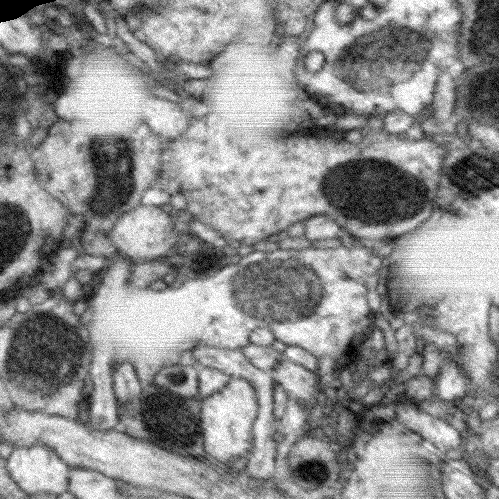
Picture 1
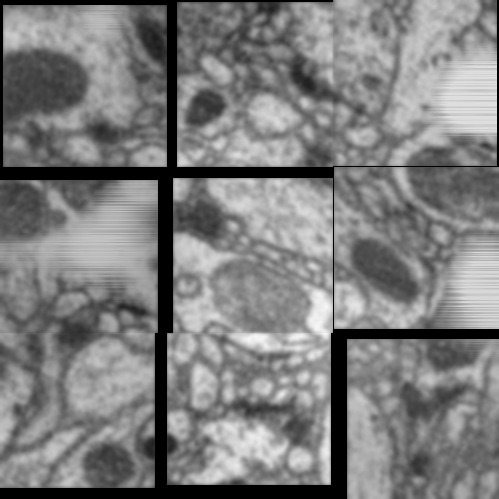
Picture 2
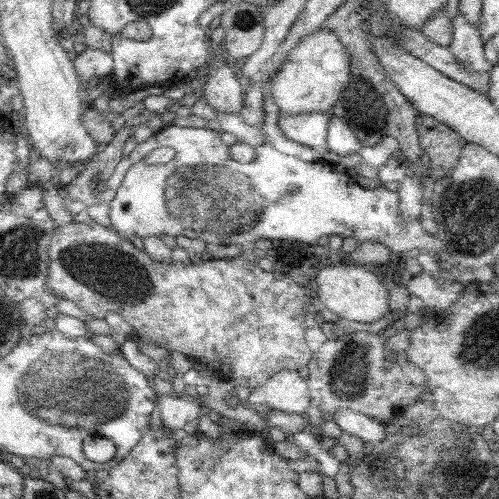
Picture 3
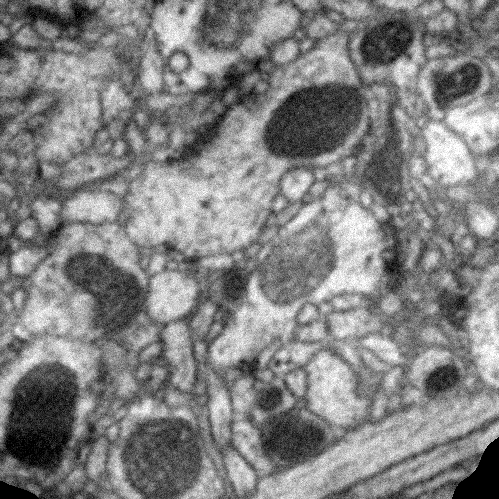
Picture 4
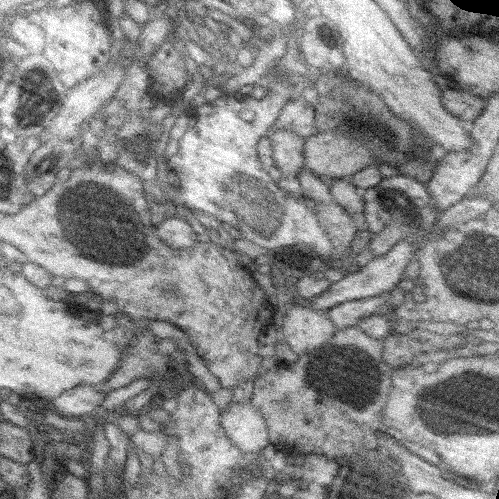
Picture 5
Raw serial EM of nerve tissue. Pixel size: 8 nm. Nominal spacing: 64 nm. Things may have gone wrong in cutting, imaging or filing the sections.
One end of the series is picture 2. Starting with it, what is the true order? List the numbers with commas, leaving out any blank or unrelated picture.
2, 3, 1, 4, 5

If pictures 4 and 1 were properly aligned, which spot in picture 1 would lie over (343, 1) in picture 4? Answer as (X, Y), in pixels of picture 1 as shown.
(476, 115)

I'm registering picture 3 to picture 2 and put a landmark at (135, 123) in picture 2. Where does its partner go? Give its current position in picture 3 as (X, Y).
(401, 338)

